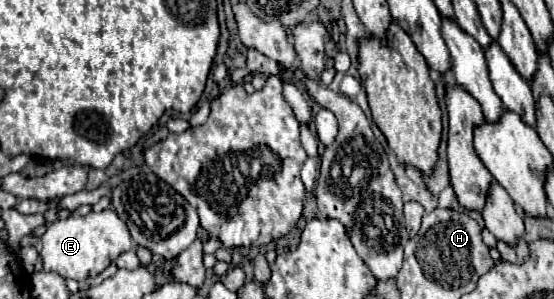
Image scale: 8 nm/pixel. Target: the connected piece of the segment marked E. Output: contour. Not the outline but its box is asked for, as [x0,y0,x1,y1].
[41,210,133,280]

